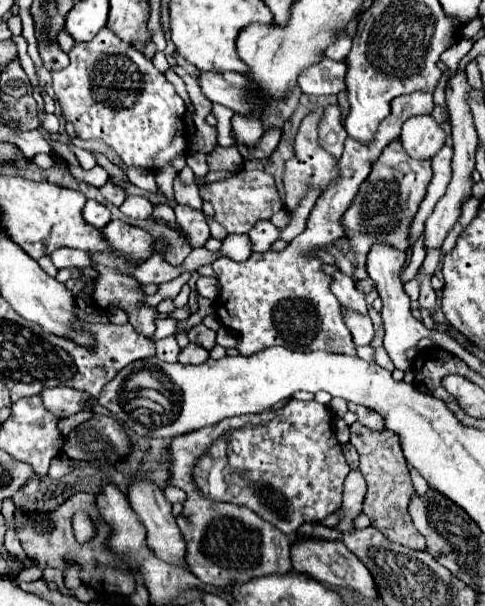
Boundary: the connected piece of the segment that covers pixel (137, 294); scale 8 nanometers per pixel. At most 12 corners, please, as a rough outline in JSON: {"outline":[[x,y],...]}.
{"outline":[[110,220],[102,236],[110,248],[88,254],[98,278],[92,302],[128,314],[146,336],[158,310],[130,272],[152,256],[146,230]]}

